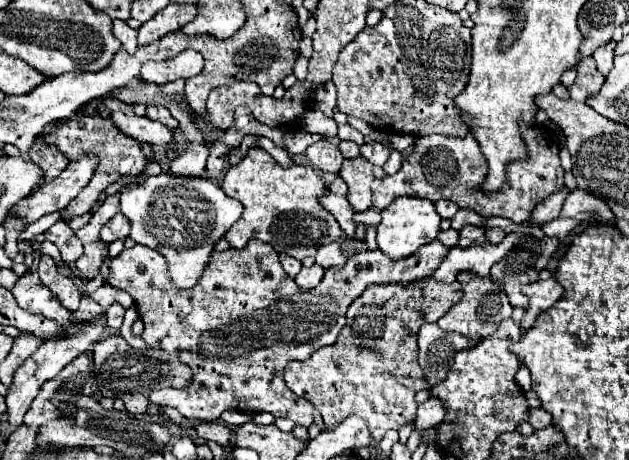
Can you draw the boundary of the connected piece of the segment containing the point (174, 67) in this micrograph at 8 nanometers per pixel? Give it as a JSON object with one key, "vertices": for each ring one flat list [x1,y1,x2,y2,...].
{"vertices":[[188,48,170,60,146,62,142,66,142,80,152,84,168,84,178,78,188,80,200,74,202,68,204,68,204,58,200,56,200,52]]}

